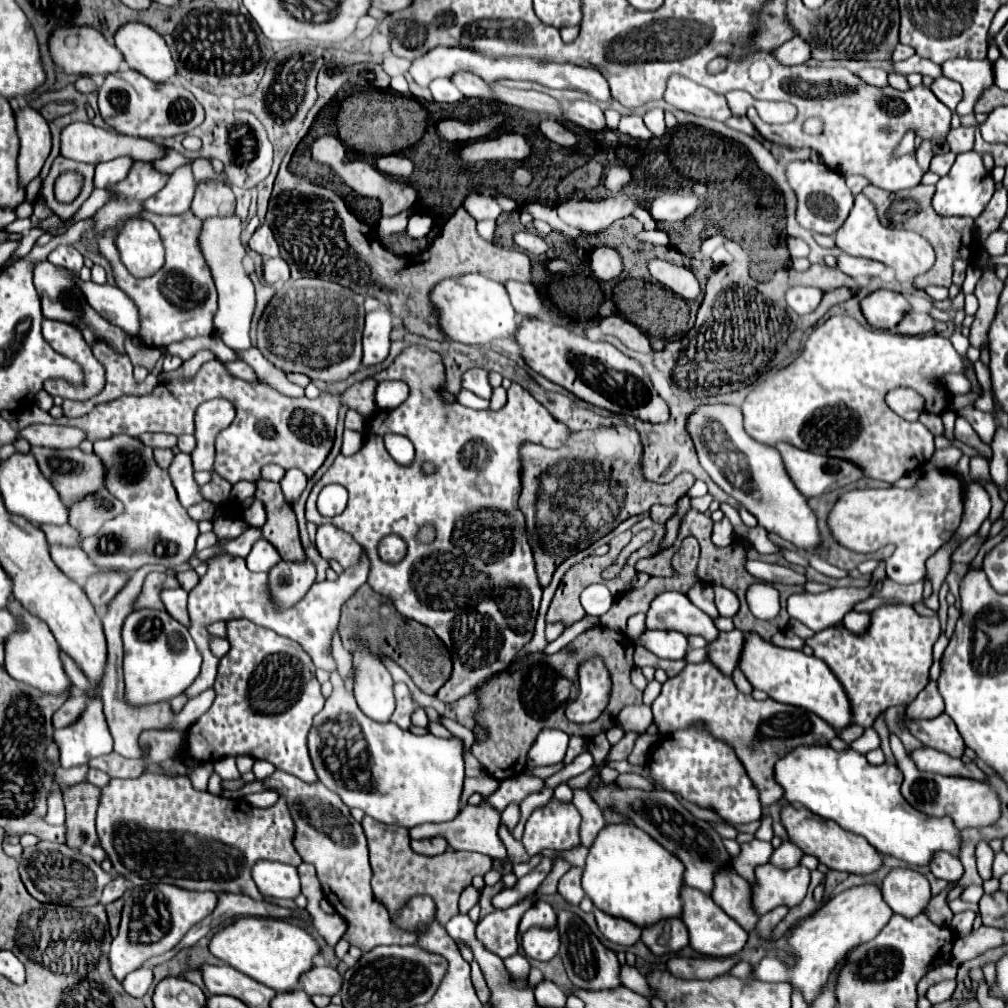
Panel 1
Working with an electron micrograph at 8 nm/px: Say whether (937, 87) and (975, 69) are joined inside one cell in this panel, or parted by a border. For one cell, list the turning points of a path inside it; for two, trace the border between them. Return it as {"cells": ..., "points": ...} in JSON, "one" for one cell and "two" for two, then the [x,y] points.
{"cells":"two","points":[[943,77],[951,78],[952,80],[958,82],[958,84],[962,85],[963,98],[955,110]]}

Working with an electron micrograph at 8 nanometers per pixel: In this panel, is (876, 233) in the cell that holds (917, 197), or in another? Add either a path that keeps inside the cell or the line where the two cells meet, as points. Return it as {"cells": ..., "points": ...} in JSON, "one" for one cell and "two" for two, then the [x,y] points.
{"cells":"two","points":[[861,193],[876,207],[878,218],[886,228],[911,230],[921,233],[926,240],[930,241],[932,248],[935,250],[935,255]]}

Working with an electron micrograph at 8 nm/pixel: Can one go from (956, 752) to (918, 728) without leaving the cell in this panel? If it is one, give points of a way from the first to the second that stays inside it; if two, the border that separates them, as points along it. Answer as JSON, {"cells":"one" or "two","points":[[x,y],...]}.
{"cells":"one","points":[[953,742],[932,730]]}

